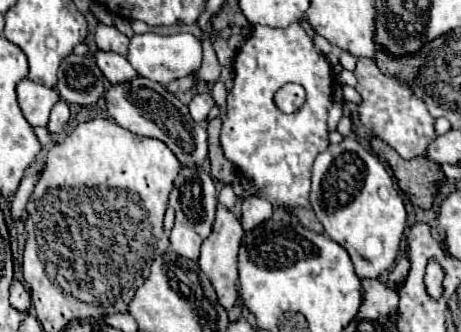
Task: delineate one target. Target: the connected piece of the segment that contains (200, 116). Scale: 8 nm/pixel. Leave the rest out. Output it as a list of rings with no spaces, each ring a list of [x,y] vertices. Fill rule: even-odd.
[[[200,93],[200,95],[196,95],[196,97],[190,101],[190,105],[188,105],[192,119],[194,119],[196,123],[208,119],[208,111],[210,111],[212,105],[214,105],[214,99],[212,99],[210,93]]]

